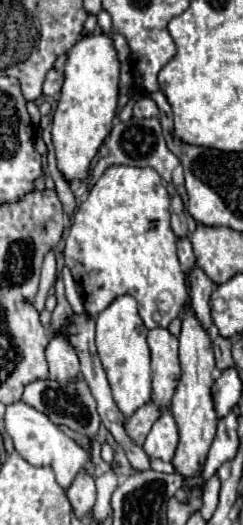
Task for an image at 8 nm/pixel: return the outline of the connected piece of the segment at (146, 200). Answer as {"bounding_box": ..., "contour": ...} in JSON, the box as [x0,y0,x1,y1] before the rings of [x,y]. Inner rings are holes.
{"bounding_box":[64,166,188,328],"contour":[[[134,166],[106,168],[86,202],[78,206],[64,258],[92,318],[122,294],[136,298],[146,328],[168,328],[180,316],[188,290],[176,256],[176,236],[170,228],[168,208],[170,196],[160,174],[154,168]]]}

